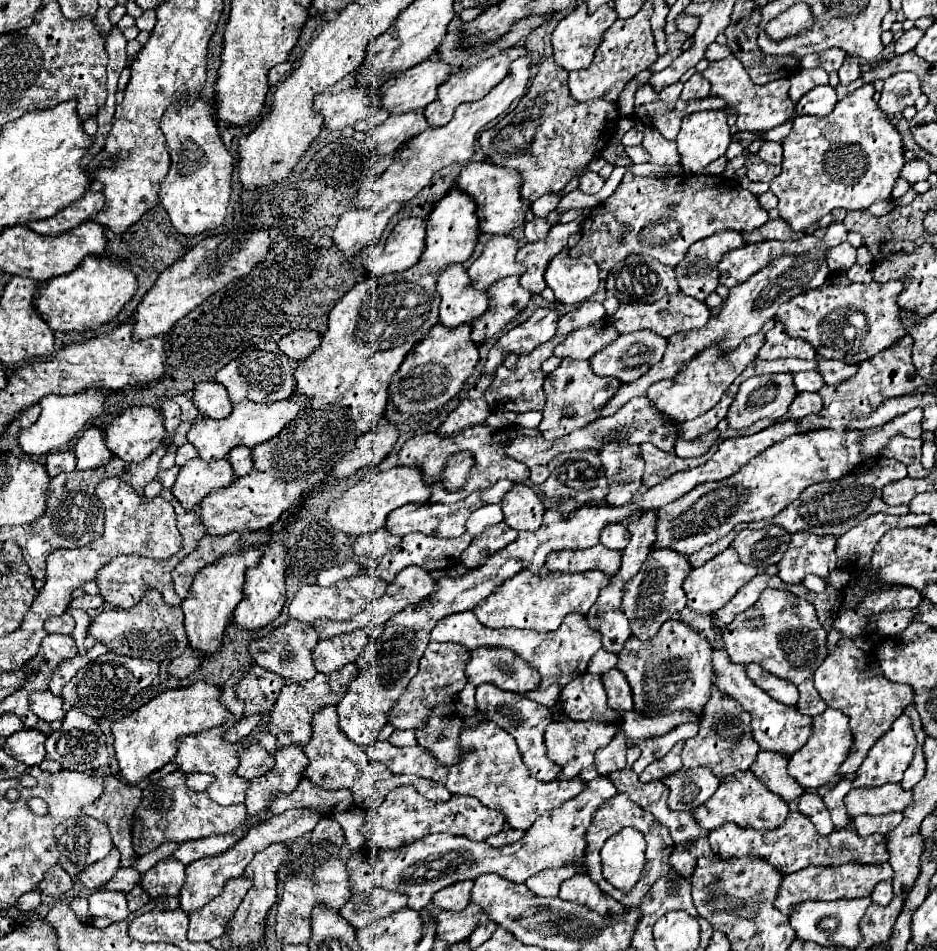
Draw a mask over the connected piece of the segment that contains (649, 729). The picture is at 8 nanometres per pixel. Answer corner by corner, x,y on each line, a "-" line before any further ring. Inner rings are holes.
636,711
622,715
624,723
622,729
628,739
648,739
648,737
660,737
666,735
676,725
686,723
686,717
682,713
670,713
670,717
642,717

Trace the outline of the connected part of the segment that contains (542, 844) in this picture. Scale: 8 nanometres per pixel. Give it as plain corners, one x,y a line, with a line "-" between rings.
596,777
592,779
582,793
556,809
546,811
532,825
530,831
522,837
522,841
504,847
490,847
486,841
472,841
466,837
440,833
426,835
402,849
362,849
348,859
348,875
350,875
350,893
360,895
372,891
374,887
382,887
394,893
402,893
408,897
408,907
414,911
424,909
432,895
452,883
458,881
474,881
482,873
496,873
514,883
524,883
528,877
536,875
542,869
558,869
566,863
576,863
580,873
586,873
582,865
582,853
586,847
584,835
590,827
590,821
606,799
616,795
616,789
610,779

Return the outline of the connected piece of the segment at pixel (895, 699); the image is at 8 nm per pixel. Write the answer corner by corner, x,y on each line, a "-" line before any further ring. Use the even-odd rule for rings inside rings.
842,637
836,649
826,657
826,661
814,673
814,685
820,697
828,703
828,707
838,709
850,717
850,729
854,735
854,747
848,753
846,761
838,769
838,777
818,789
818,795
824,797
840,779
854,775
862,761
866,759
872,745
890,729
890,725
904,713
904,709
914,701
914,689
910,685
892,683
882,677
882,671
876,665
876,657
866,653
854,645
852,639

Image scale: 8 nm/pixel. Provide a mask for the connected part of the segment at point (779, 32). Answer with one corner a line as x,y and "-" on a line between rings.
792,5
788,11
780,13
778,19
770,21
768,27
766,27
766,33
770,39
784,39
788,35
794,35
798,33
800,29
804,29
806,25
810,25
812,21
812,13
808,9
808,5

